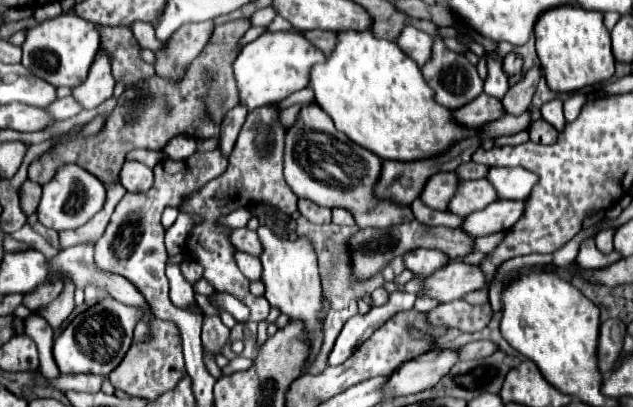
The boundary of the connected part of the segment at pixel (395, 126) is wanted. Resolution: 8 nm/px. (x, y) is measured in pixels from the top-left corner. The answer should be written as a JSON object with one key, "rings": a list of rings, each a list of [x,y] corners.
{"rings":[[[342,30],[336,32],[336,46],[324,64],[314,66],[310,72],[310,88],[314,90],[316,104],[334,120],[336,128],[344,132],[352,142],[368,148],[382,160],[422,160],[444,152],[456,140],[476,134],[474,128],[466,128],[454,122],[452,112],[434,102],[434,92],[428,88],[422,72],[414,60],[410,60],[394,42],[380,40],[372,30]]]}

